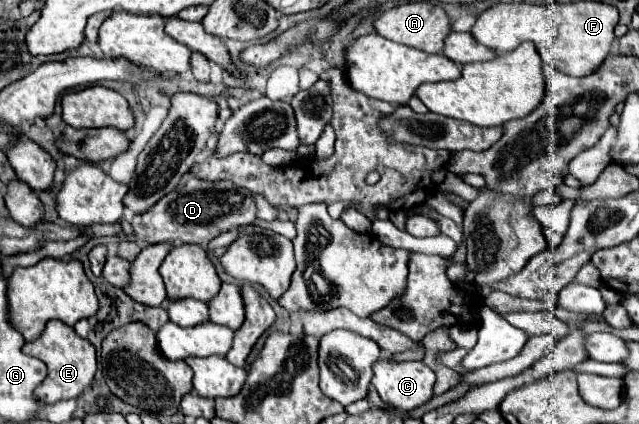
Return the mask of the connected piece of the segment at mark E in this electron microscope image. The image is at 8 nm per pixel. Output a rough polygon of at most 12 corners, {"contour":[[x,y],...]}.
{"contour":[[60,320],[24,354],[48,366],[42,404],[78,398],[96,374],[96,348]]}

